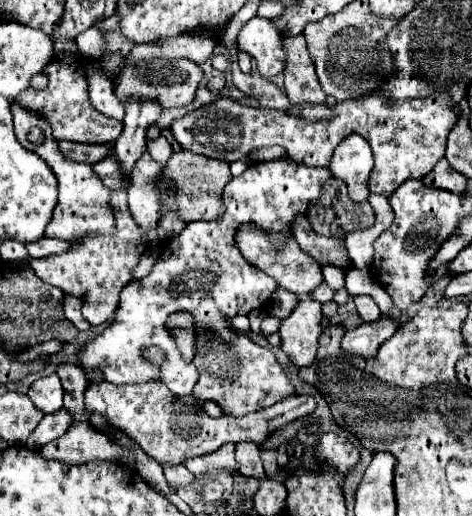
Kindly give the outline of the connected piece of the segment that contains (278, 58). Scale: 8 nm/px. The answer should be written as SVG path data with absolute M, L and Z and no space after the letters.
M255 16L241 28L237 48L251 50L261 76L275 78L285 66L285 52L281 50L279 38L281 34L277 34L277 28L271 24L271 20Z

